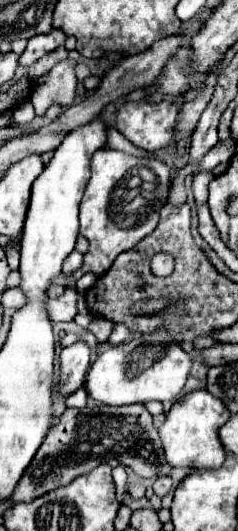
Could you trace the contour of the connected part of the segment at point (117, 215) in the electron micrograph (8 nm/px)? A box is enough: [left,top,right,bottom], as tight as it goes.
[66,149,172,287]

